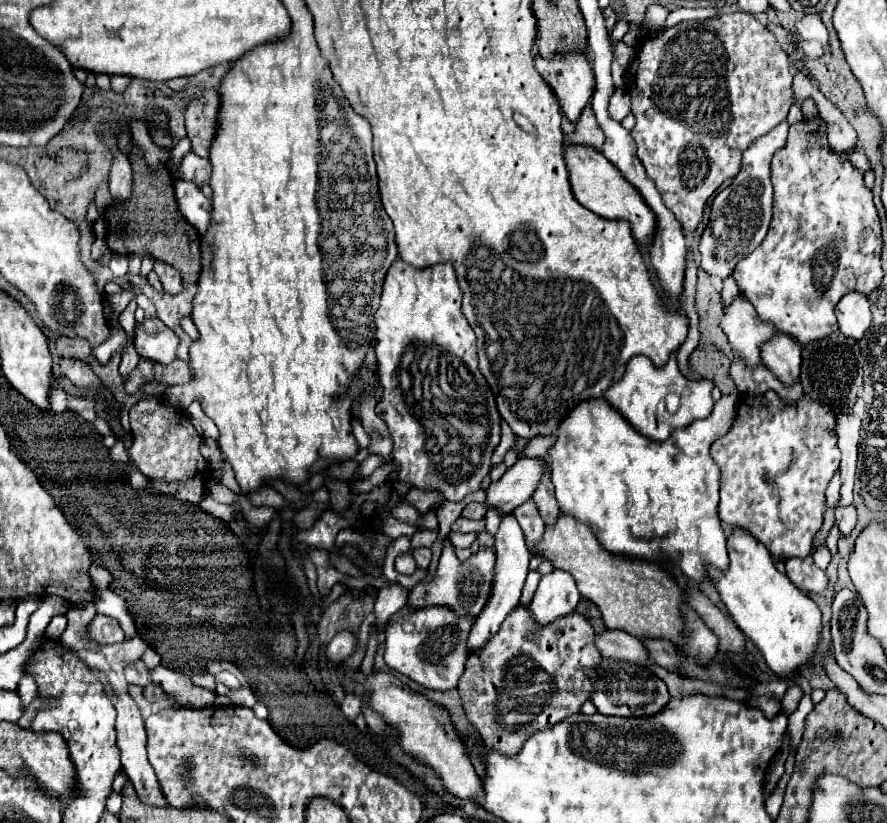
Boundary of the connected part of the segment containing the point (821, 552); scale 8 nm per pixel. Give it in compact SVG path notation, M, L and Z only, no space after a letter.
M825 545L819 547L819 549L813 553L813 561L815 561L815 565L817 565L819 569L827 569L827 565L829 565L829 561L831 561L831 553L827 551Z

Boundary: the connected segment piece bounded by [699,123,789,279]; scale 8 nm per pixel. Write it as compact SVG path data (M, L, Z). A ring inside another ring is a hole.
M779 123L771 133L763 135L763 139L755 139L751 147L743 153L743 163L739 175L731 181L727 189L717 193L711 203L709 225L701 235L699 267L709 275L717 275L725 279L731 275L735 265L745 259L751 251L755 251L765 239L771 223L771 203L773 203L773 187L771 187L771 157L775 151L783 149L787 139L789 123Z

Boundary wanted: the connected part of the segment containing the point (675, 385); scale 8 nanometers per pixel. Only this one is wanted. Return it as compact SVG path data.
M673 353L669 365L657 369L647 357L633 357L627 363L627 371L621 381L613 383L605 391L605 399L645 437L665 441L675 429L691 425L695 419L705 419L713 411L711 389L713 381L689 381L677 369L677 355Z

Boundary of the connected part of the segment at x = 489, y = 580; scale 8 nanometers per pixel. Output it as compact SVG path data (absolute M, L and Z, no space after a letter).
M445 545L435 573L427 573L427 577L415 585L415 589L409 593L407 607L413 611L427 607L447 607L457 617L477 619L481 609L487 605L491 597L491 587L495 579L495 561L497 561L497 553L489 547L479 547L479 551L471 555L467 561L459 561L453 553L453 547Z

